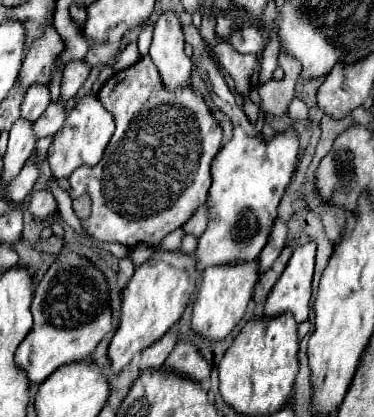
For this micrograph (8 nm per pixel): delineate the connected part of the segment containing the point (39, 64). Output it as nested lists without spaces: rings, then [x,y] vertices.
[[[46,25],[42,37],[38,37],[26,51],[26,59],[20,69],[20,83],[28,89],[32,83],[48,83],[56,55],[62,51],[64,43],[54,27]]]

